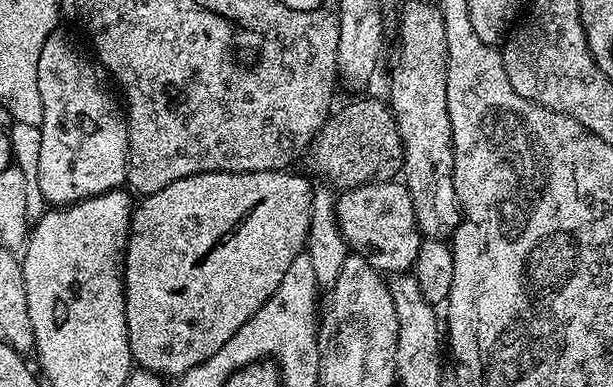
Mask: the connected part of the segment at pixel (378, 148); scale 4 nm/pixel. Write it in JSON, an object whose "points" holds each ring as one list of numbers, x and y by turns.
{"points":[[366,96,340,108,326,119,324,126,320,126,305,153,304,160,310,163,311,170,338,190,395,179,403,171,402,139,389,103,385,99]]}

